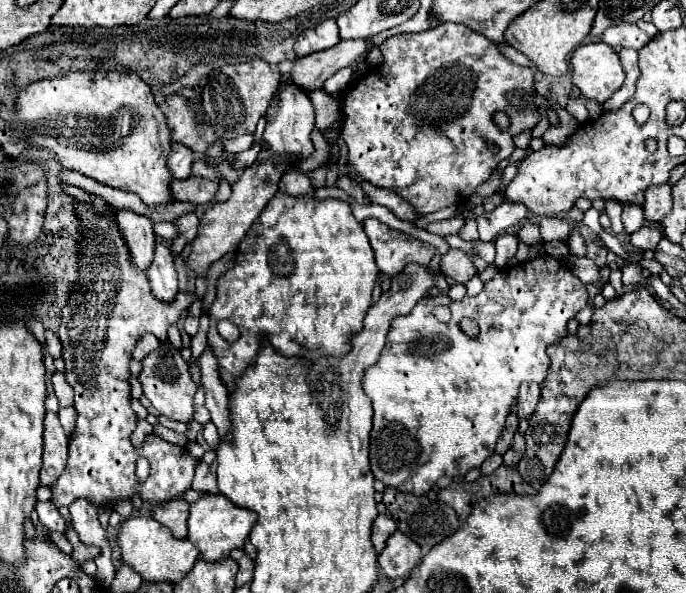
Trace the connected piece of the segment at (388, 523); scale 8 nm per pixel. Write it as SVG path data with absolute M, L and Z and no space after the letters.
M389 512L385 514L379 514L373 522L373 530L371 530L371 542L373 542L373 548L375 552L379 554L383 548L385 548L385 540L389 538L389 534L393 534L397 530L393 518Z

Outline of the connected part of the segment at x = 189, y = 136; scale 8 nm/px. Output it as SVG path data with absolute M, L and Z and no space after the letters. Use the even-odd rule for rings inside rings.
M167 96L159 108L167 118L173 142L191 148L195 154L205 154L209 144L217 140L209 124L205 124L205 130L197 130L197 114L193 114L193 108L189 102L185 102L183 96Z

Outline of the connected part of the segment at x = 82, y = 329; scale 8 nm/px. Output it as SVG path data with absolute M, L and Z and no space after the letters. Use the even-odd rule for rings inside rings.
M91 194L91 202L79 202L75 200L75 214L79 220L79 234L81 240L77 244L77 256L79 256L79 278L77 278L77 288L71 292L67 304L61 310L61 326L59 326L59 340L63 344L63 360L65 360L65 374L67 382L75 390L75 410L79 412L75 432L69 438L69 462L65 472L61 474L59 482L51 486L53 498L51 502L61 508L69 506L77 498L89 498L97 506L103 504L115 504L121 498L131 498L133 494L141 494L145 502L165 502L173 498L181 498L193 482L195 468L199 460L195 460L187 448L175 446L155 434L145 436L143 446L135 448L131 444L131 432L135 430L137 416L131 410L131 396L129 396L129 362L131 362L131 352L137 344L137 340L151 332L159 340L167 338L167 328L179 320L179 316L191 306L195 300L193 294L179 292L171 302L161 302L153 298L149 280L145 272L137 270L131 264L131 252L127 248L127 242L119 230L119 224L115 216L107 210L109 204ZM139 458L149 460L149 478L145 482L139 482L135 476L135 466Z

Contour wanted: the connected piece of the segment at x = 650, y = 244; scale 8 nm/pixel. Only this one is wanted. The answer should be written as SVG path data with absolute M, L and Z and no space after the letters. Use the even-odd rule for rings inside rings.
M641 228L639 232L631 234L631 244L639 250L655 250L659 240L661 240L661 232L657 228Z

